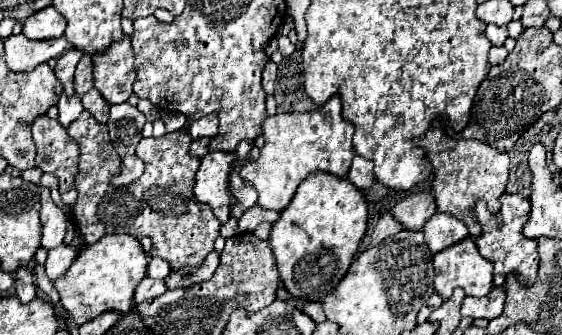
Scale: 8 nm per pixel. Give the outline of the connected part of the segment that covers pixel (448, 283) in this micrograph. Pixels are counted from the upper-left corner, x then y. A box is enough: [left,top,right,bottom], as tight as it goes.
[432,238,492,300]

